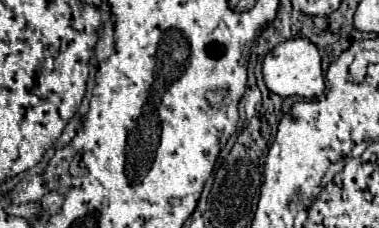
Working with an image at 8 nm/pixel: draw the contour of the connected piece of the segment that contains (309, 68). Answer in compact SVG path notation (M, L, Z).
M291 39L279 43L263 59L263 81L267 89L279 97L305 97L305 99L321 97L325 91L325 81L317 47L307 39Z

